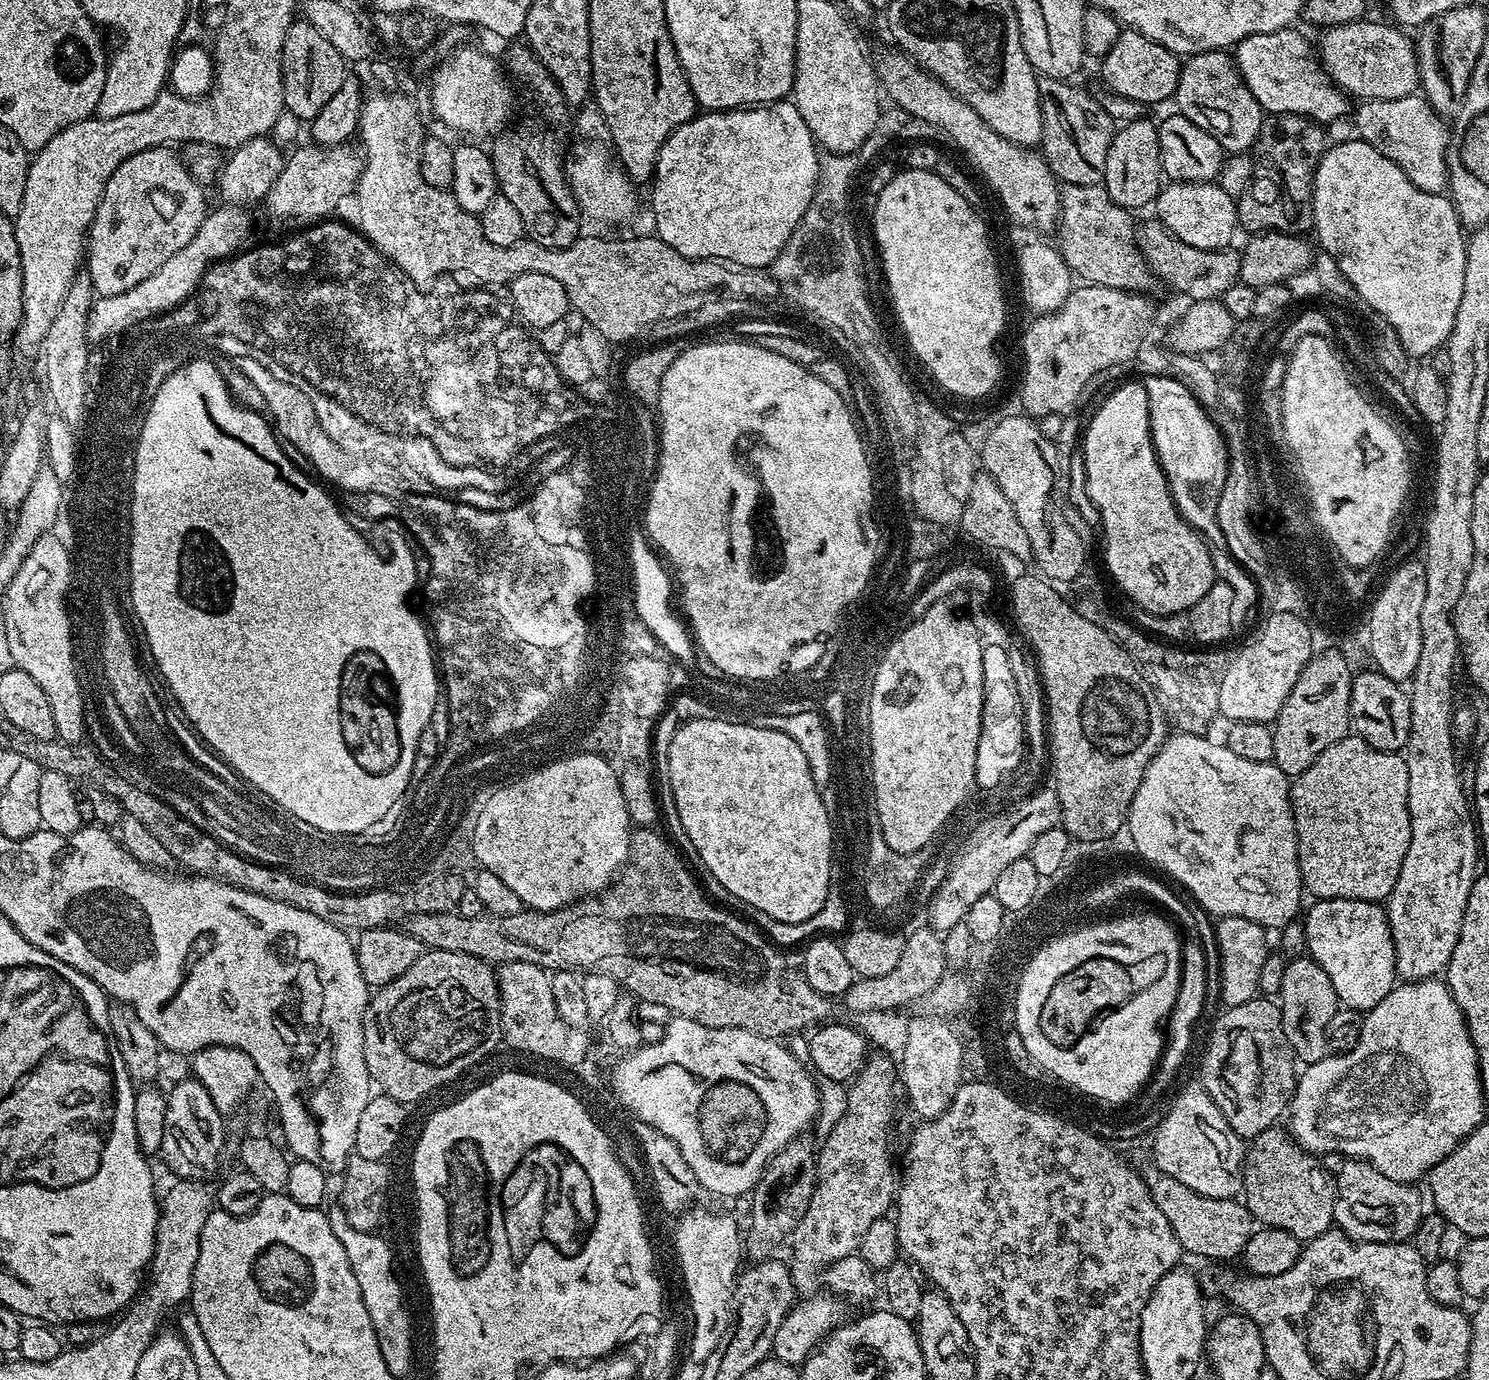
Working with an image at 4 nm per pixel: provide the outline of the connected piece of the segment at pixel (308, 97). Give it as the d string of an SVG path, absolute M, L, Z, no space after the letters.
M300 18L290 26L286 34L286 42L282 46L282 82L284 83L284 107L287 115L297 116L301 122L310 122L342 90L342 82L346 78L346 61L332 43L314 30L308 21Z

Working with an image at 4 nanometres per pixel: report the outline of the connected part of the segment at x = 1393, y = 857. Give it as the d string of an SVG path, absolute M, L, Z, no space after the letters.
M1355 734L1343 736L1334 746L1326 746L1290 784L1303 891L1316 900L1387 901L1394 882L1398 882L1402 858L1410 850L1409 790L1410 774L1400 752L1374 750L1374 746Z

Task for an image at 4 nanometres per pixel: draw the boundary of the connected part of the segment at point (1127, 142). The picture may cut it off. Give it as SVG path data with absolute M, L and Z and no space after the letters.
M1154 119L1130 120L1121 123L1113 131L1110 150L1106 154L1103 188L1118 202L1118 206L1129 210L1144 208L1159 196L1162 187L1160 171L1160 147L1158 146L1158 124Z

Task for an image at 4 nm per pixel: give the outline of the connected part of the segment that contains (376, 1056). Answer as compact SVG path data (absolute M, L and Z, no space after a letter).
M425 950L416 962L404 974L394 978L388 985L377 987L371 993L368 1001L368 1009L364 1012L364 1057L368 1073L372 1076L372 1083L381 1093L391 1092L390 1098L406 1102L409 1097L419 1096L421 1092L428 1091L432 1085L447 1080L456 1075L466 1064L471 1064L477 1056L483 1056L484 1052L492 1048L497 1038L497 998L496 998L496 974L493 965L486 960L479 960L470 954L458 954L446 950Z

